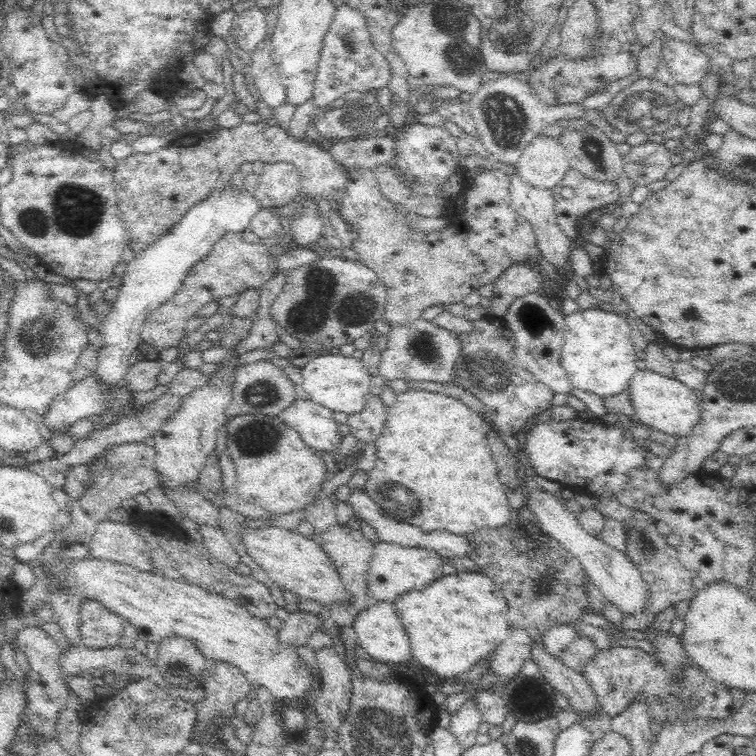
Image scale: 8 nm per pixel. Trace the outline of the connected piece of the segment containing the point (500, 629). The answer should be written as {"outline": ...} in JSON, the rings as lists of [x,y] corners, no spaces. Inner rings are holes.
{"outline":[[[479,571],[442,576],[419,591],[396,596],[393,603],[408,633],[413,658],[440,678],[469,677],[472,666],[496,648],[494,636],[506,636],[507,598]]]}

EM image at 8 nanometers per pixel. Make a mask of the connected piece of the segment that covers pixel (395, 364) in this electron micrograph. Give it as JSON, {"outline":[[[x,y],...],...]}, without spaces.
{"outline":[[[416,319],[408,326],[395,326],[390,329],[389,337],[384,351],[381,352],[381,361],[376,380],[400,379],[404,381],[416,380],[416,382],[439,382],[452,385],[461,381],[456,378],[454,364],[456,358],[460,362],[459,335],[450,333],[425,319]]]}

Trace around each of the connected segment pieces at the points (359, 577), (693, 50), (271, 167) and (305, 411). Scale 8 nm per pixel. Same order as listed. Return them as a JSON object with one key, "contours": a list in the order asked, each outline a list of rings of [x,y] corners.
{"contours":[[[[338,524],[326,532],[321,533],[316,539],[316,542],[323,549],[324,553],[330,557],[332,564],[336,567],[336,573],[340,577],[340,583],[348,591],[348,600],[327,605],[330,618],[340,628],[352,627],[356,615],[372,603],[366,584],[366,570],[368,570],[368,562],[372,556],[372,548],[374,548],[376,543],[367,540],[360,531],[351,530],[348,525],[339,526]]],[[[664,37],[661,58],[678,83],[698,85],[711,71],[709,59],[692,43],[672,37]]],[[[288,162],[266,163],[258,175],[258,186],[254,186],[255,200],[266,209],[287,206],[296,195],[300,194],[300,171]]],[[[296,400],[279,413],[278,418],[289,428],[296,430],[305,446],[311,450],[324,451],[337,458],[341,438],[333,413],[325,406],[310,400]]]]}

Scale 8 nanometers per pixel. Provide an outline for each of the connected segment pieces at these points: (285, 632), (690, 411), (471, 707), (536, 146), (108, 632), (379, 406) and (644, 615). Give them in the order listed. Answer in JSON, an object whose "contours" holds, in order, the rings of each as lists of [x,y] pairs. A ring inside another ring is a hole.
{"contours":[[[[300,611],[290,613],[281,628],[276,630],[278,643],[290,646],[305,646],[310,635],[318,630],[321,620],[314,613]]],[[[637,369],[632,374],[628,392],[635,411],[635,421],[644,426],[646,431],[660,431],[669,434],[671,438],[684,437],[691,433],[701,418],[698,393],[672,377],[648,369]]],[[[472,698],[452,714],[448,729],[456,744],[462,747],[462,752],[479,743],[478,726],[481,721],[478,707]]],[[[544,133],[535,136],[524,149],[516,168],[520,176],[541,189],[553,189],[570,170],[567,150]]],[[[85,601],[79,610],[81,642],[88,648],[105,649],[118,643],[126,623],[98,601]]],[[[370,395],[365,408],[349,416],[347,425],[360,444],[380,437],[387,422],[387,408],[379,396]]],[[[632,509],[631,518],[622,521],[622,524],[626,532],[623,552],[630,559],[630,562],[636,566],[636,569],[640,571],[640,577],[646,583],[648,600],[644,600],[644,606],[638,612],[633,614],[623,613],[621,622],[609,621],[609,630],[582,623],[580,620],[572,624],[580,636],[590,639],[599,651],[620,645],[618,643],[619,638],[632,638],[625,634],[629,630],[642,632],[648,630],[659,612],[666,610],[669,606],[676,605],[681,600],[691,600],[696,594],[691,573],[687,572],[684,565],[680,562],[677,549],[668,545],[665,536],[658,532],[655,520],[648,513],[642,512],[640,509]]]]}

